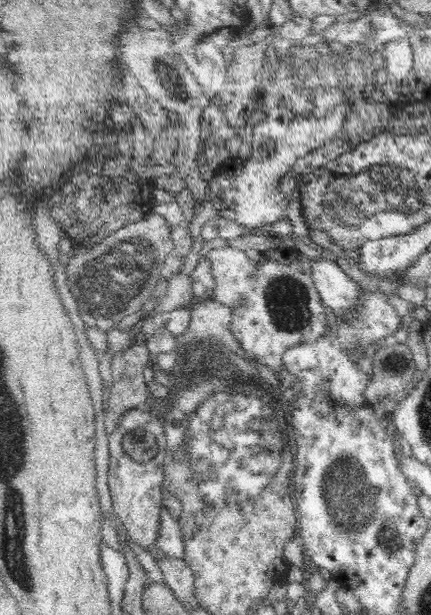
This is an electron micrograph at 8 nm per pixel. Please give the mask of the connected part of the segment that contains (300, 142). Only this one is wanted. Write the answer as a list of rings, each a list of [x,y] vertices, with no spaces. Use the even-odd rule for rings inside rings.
[[[323,110],[307,113],[307,118],[317,118],[317,124],[323,122],[323,126],[265,126],[263,119],[259,119],[259,126],[253,124],[251,126],[251,141],[246,144],[249,148],[253,149],[253,156],[251,158],[243,158],[242,155],[237,158],[224,160],[220,166],[214,169],[211,176],[207,178],[208,186],[211,190],[211,202],[214,205],[217,214],[237,221],[248,228],[249,230],[262,227],[263,224],[273,224],[277,220],[287,218],[292,224],[293,238],[308,240],[309,228],[306,220],[302,215],[302,206],[300,199],[300,189],[295,188],[292,193],[292,199],[287,201],[285,195],[281,192],[281,178],[289,172],[289,168],[306,154],[313,152],[316,148],[321,148],[327,144],[333,137],[341,133],[343,128],[343,121],[350,110]],[[265,140],[273,140],[275,142],[275,152],[269,153],[263,148]]]

